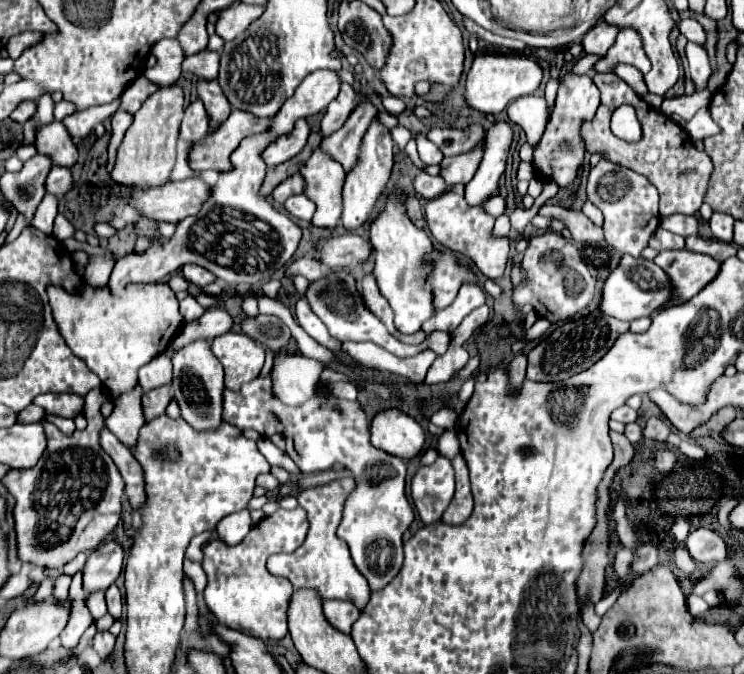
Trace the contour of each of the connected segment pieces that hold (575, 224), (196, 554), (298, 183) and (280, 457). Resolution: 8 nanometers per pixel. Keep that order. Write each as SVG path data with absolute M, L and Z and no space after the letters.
M545 204L539 209L538 215L555 217L561 223L565 223L565 227L571 231L572 240L576 244L598 245L604 241L603 229L593 225L589 217L583 215L583 211Z
M212 531L203 532L200 535L193 537L187 547L185 556L192 561L201 562L203 559L202 547L206 542L208 542Z
M295 173L293 177L287 177L283 183L279 183L279 185L273 189L271 197L273 197L273 201L283 203L287 197L297 195L297 193L301 193L301 191L303 191L303 177L301 177L299 173Z
M265 437L257 439L257 447L259 447L259 451L265 455L265 459L267 459L271 465L281 465L281 467L285 467L289 473L299 473L299 469L297 469L295 463L287 457L287 453L283 453L281 449L277 449L269 439L265 439Z

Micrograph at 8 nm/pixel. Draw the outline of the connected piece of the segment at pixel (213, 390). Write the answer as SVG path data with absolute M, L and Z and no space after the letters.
M193 341L183 349L175 351L173 359L173 379L171 391L181 407L181 417L195 429L215 429L221 421L221 393L223 385L223 365L213 355L211 345L207 341Z

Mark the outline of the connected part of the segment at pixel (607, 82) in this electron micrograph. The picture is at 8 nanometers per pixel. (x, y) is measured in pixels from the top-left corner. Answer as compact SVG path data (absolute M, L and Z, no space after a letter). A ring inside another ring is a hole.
M595 73L593 81L601 91L601 105L599 105L593 121L583 121L583 125L581 125L581 139L585 143L585 151L591 155L599 153L603 159L613 161L613 163L623 165L623 167L629 167L635 173L641 173L643 177L647 177L649 183L655 185L655 189L659 191L659 197L661 197L659 199L659 213L661 213L661 217L673 215L673 213L695 215L703 203L707 179L711 173L711 159L707 157L707 153L699 151L693 145L689 133L679 123L675 123L673 119L669 119L667 115L663 115L661 111L657 111L655 107L645 103L617 75ZM623 103L629 103L635 107L639 123L643 127L643 137L637 143L627 143L627 141L615 137L609 129L611 113Z

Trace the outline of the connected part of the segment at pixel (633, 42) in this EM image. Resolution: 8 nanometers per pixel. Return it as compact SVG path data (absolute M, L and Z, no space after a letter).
M621 29L615 45L607 51L607 55L595 65L595 71L611 71L615 63L629 63L635 65L641 73L648 73L651 69L651 63L646 56L641 43L639 33L635 29Z

